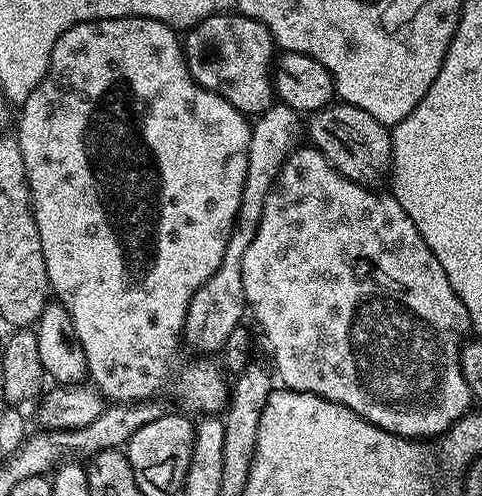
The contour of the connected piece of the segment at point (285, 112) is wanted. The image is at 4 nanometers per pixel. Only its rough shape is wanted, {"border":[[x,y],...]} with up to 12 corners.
{"border":[[297,110],[253,119],[242,203],[220,268],[192,296],[182,329],[214,356],[247,317],[244,252],[288,156]]}

